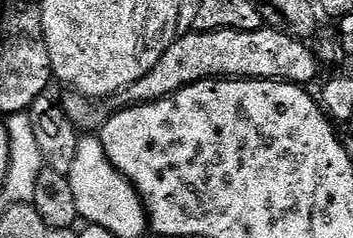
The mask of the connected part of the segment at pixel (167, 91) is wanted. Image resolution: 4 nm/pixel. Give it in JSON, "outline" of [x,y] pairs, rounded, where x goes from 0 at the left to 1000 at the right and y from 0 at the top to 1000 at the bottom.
{"outline":[[[745,118],[725,134],[561,126],[547,139],[484,172],[448,265],[382,361],[351,382],[360,433],[399,437],[476,412],[516,366],[575,345],[581,328],[745,328],[754,345],[870,353],[901,311],[901,261],[867,197],[875,189],[788,118]]]}

